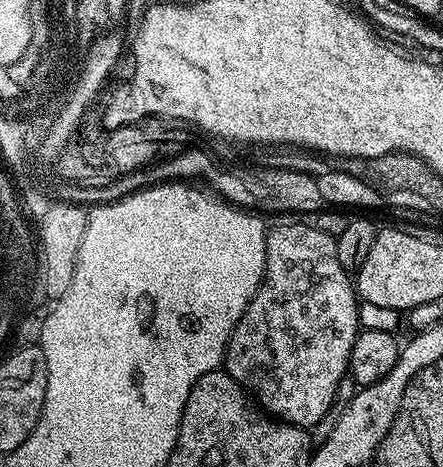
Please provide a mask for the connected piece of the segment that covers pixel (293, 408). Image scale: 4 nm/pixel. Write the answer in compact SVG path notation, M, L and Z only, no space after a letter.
M285 221L282 223L285 223L282 227L277 227L274 231L272 228L265 236L265 278L262 279L261 288L255 293L251 305L247 305L239 325L231 333L229 344L225 350L223 369L234 381L241 384L270 416L276 417L282 423L294 423L297 427L313 429L313 426L332 409L333 399L338 398L339 385L347 377L351 349L355 345L357 332L361 327L359 313L357 312L359 296L355 290L355 283L350 272L345 271L343 265L339 265L336 238L320 232L309 221Z

